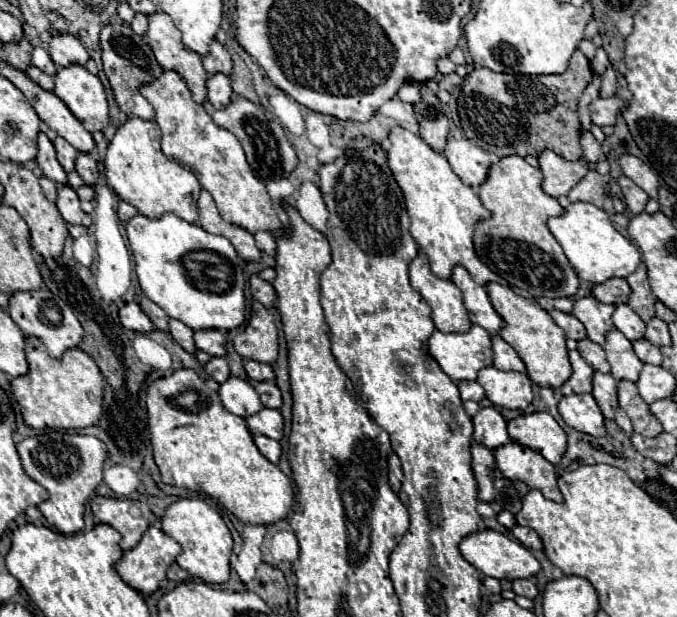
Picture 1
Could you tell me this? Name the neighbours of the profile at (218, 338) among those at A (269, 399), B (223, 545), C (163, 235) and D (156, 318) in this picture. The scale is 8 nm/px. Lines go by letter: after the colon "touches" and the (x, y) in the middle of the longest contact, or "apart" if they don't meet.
A: apart
B: apart
C: touches (212, 328)
D: apart

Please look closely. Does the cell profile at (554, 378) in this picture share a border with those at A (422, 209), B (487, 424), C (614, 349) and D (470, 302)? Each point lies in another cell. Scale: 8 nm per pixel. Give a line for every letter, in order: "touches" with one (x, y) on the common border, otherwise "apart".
A: touches (495, 281)
B: apart
C: apart
D: touches (494, 309)

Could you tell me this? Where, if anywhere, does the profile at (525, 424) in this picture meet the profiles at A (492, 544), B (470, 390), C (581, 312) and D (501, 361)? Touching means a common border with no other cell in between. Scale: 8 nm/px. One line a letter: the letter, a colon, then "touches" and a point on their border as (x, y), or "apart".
A: apart
B: apart
C: apart
D: apart

